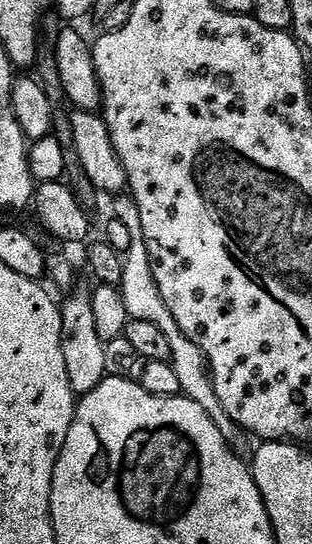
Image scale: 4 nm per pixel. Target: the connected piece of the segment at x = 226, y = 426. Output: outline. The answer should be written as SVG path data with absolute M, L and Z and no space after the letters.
M119 196L114 199L114 202L113 218L125 224L132 236L132 244L129 245L129 250L123 258L124 278L121 285L129 318L149 320L149 324L157 324L157 328L161 328L161 332L165 332L165 336L169 339L169 352L171 353L169 361L173 372L177 372L178 382L181 383L182 397L201 404L201 408L205 408L205 412L209 412L213 424L217 424L217 428L221 428L221 436L225 436L228 440L235 440L235 437L240 437L241 434L239 425L228 416L217 396L209 363L203 350L197 348L197 344L193 344L193 340L185 337L181 328L177 328L173 314L169 312L169 308L165 308L165 300L161 300L161 292L157 288L157 282L153 280L153 268L149 260L149 252L145 248L145 232L141 232L141 212L137 212L135 199L130 196Z

